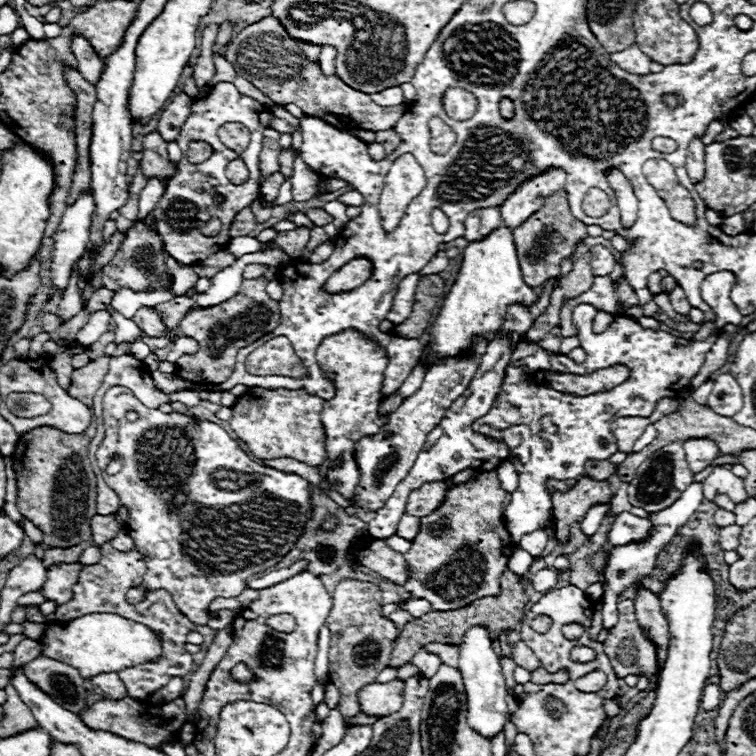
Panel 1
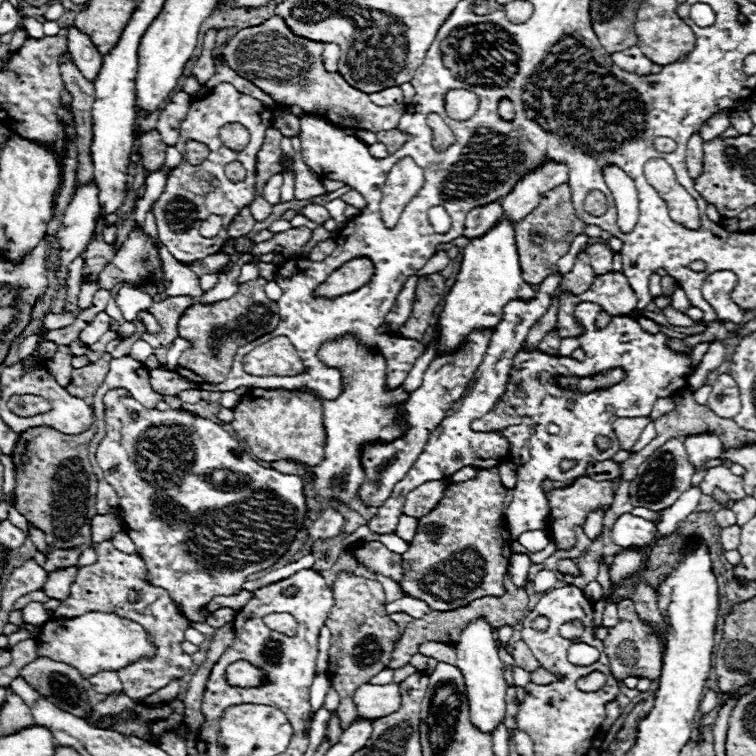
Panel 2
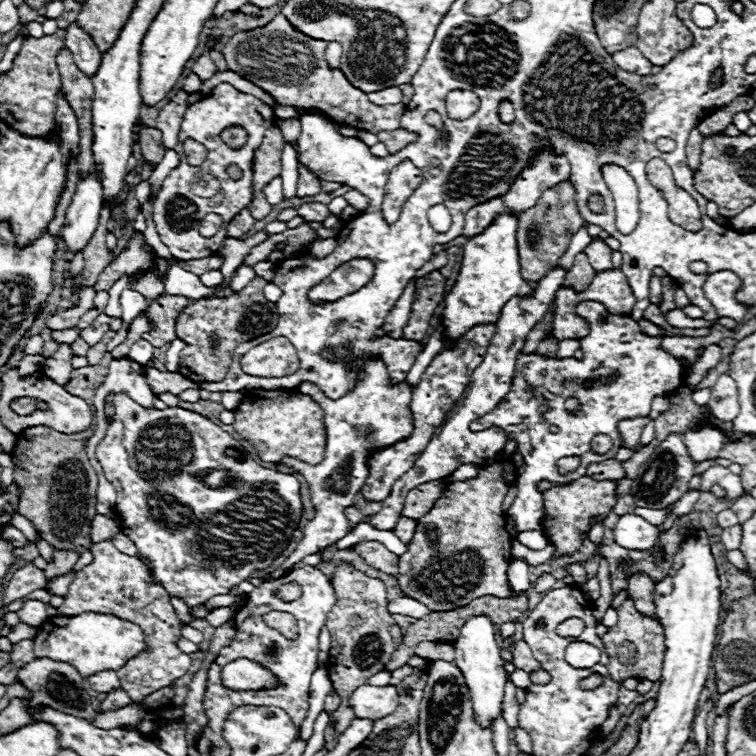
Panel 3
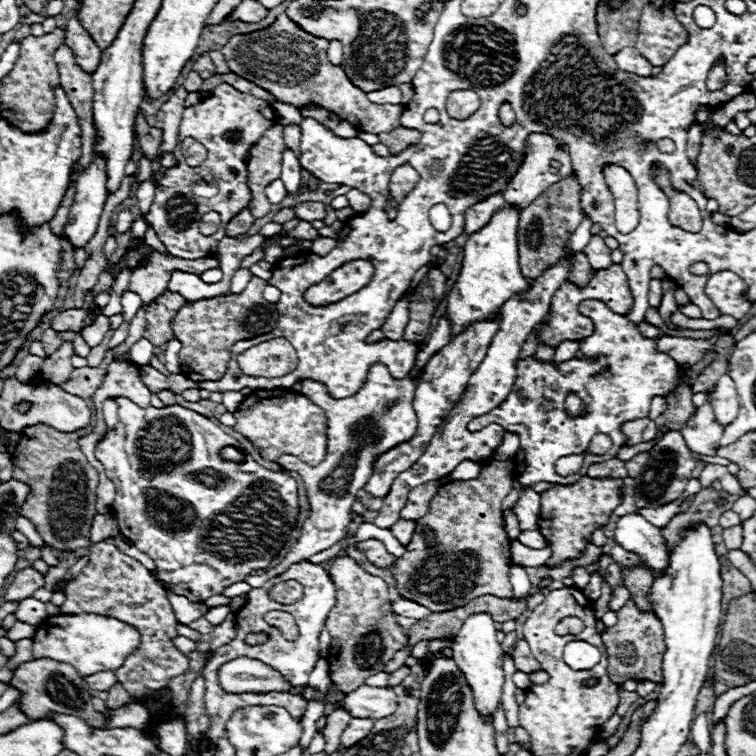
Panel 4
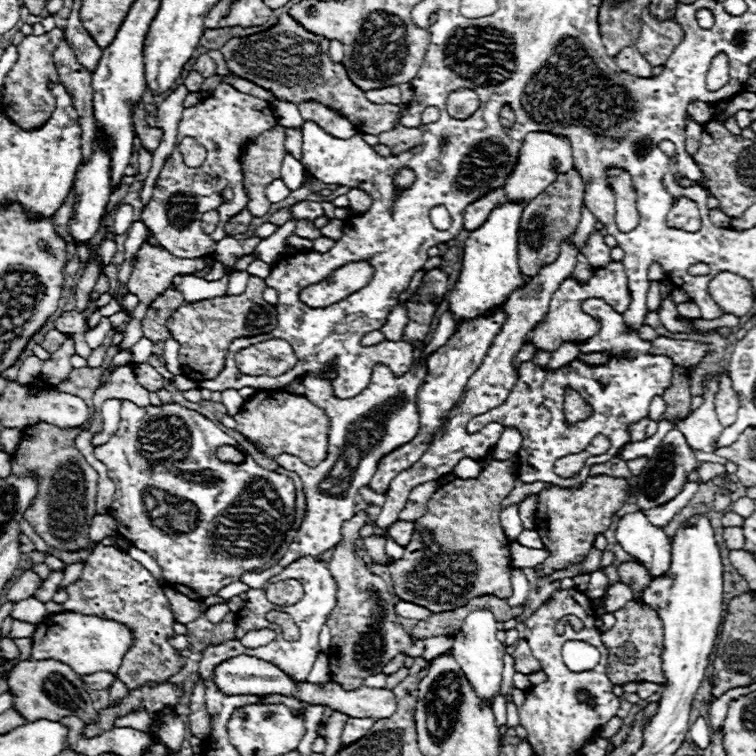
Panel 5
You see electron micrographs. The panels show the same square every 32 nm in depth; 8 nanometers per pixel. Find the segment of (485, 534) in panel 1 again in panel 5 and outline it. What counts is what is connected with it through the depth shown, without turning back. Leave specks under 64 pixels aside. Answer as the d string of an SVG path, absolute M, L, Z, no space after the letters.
M510 458L492 460L478 478L452 480L440 486L436 496L428 500L426 514L414 522L414 534L404 556L390 564L396 594L430 612L448 612L484 594L512 596L510 540L500 524L500 502L512 492L514 482L516 458Z

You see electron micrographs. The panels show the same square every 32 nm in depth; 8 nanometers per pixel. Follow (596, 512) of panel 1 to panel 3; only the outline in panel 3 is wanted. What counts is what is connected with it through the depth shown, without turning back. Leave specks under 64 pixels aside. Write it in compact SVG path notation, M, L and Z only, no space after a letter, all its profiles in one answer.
M592 518L590 520L590 530L588 530L588 538L592 542L602 542L602 536L604 536L604 526L598 518Z

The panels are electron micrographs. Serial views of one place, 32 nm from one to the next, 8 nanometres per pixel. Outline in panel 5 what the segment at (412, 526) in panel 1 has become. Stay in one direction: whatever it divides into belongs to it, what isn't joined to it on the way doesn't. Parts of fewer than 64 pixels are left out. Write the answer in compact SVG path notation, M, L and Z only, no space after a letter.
M398 520L396 524L392 524L392 526L388 528L388 532L390 532L390 536L392 536L400 546L408 546L408 542L410 542L410 538L412 538L412 534L414 534L414 522L408 524L408 522L404 522L404 520Z

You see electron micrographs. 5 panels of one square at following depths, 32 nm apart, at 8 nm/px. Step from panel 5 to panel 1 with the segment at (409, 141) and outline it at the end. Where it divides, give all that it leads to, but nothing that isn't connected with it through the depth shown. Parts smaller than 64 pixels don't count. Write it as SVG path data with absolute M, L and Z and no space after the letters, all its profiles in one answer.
M388 130L388 132L376 132L376 140L374 140L374 142L386 146L386 152L390 154L390 152L394 152L396 146L400 144L400 138L398 138L392 130Z

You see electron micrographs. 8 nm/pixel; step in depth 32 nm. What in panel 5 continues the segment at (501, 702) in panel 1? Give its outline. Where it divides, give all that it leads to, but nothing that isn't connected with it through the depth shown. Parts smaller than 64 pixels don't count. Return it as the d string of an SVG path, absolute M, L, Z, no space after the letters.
M480 610L480 612L470 612L468 618L464 620L460 632L454 636L454 646L452 646L452 656L456 658L456 662L460 664L462 672L468 676L468 682L472 684L476 696L484 698L490 702L494 702L496 694L500 692L500 684L502 684L502 656L506 654L502 642L498 642L496 638L496 620L494 614L490 610Z

